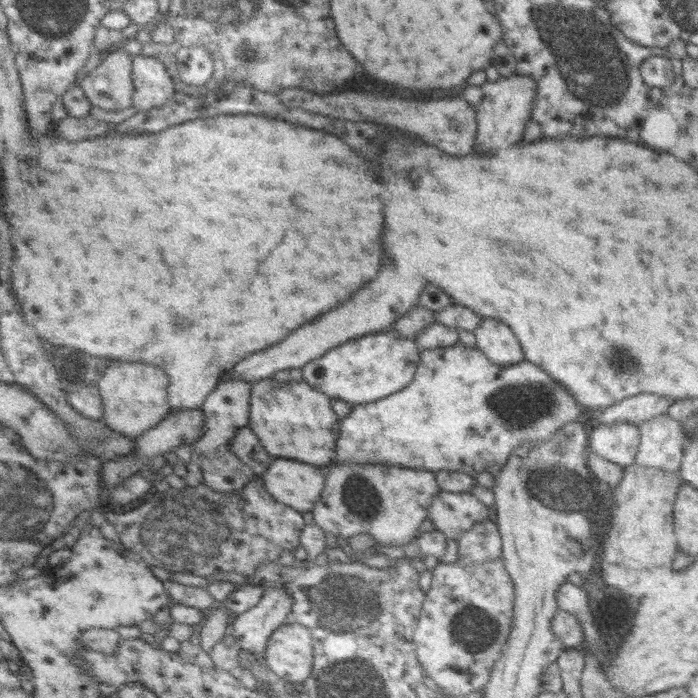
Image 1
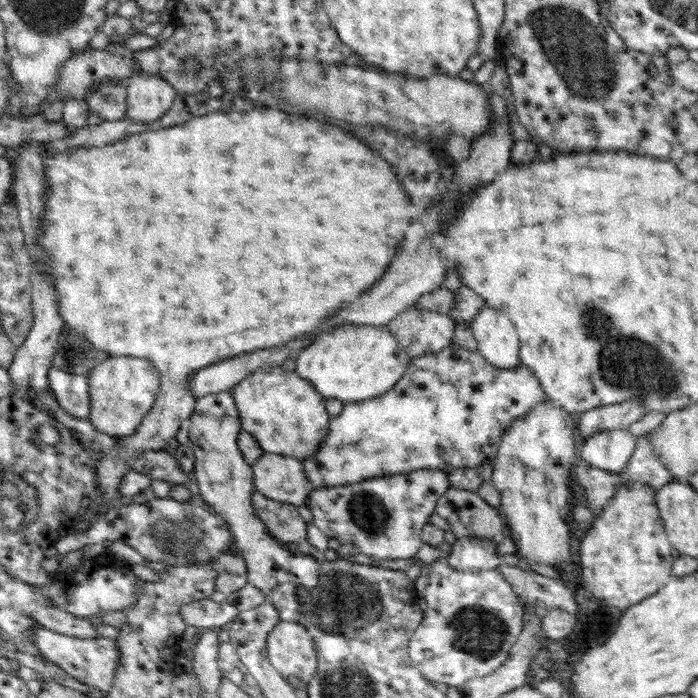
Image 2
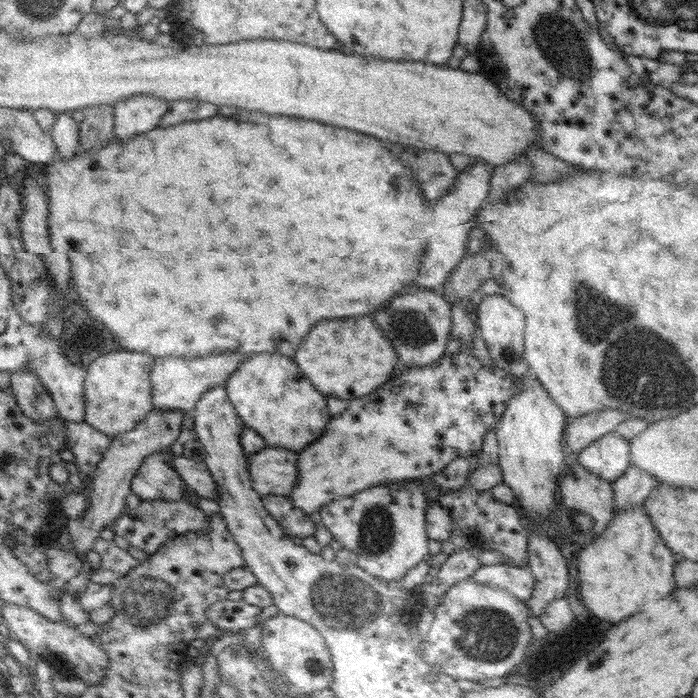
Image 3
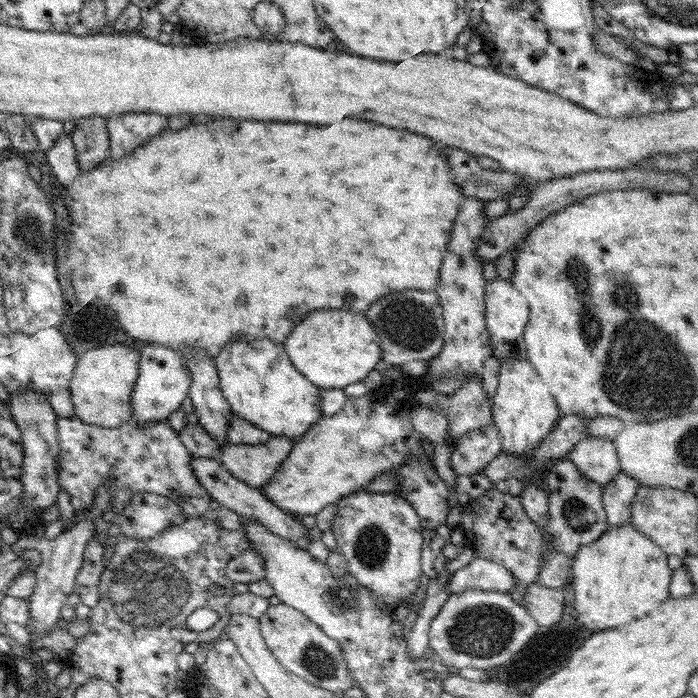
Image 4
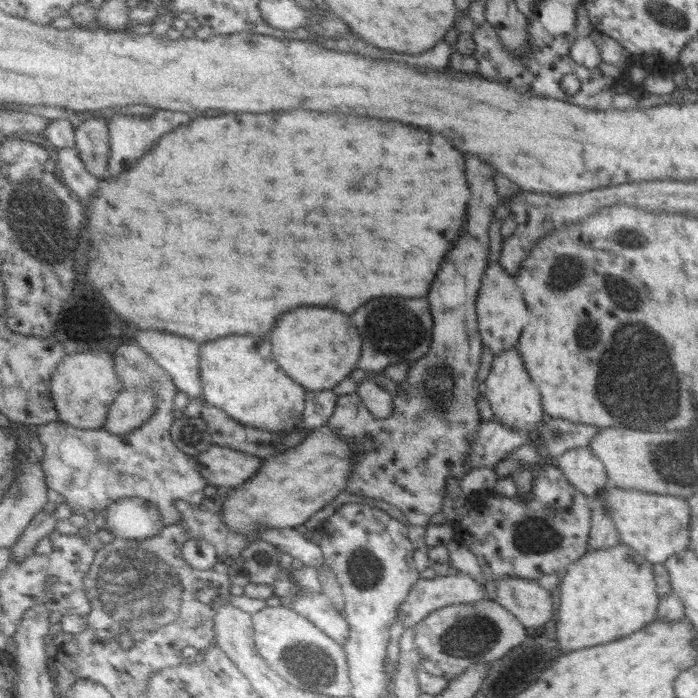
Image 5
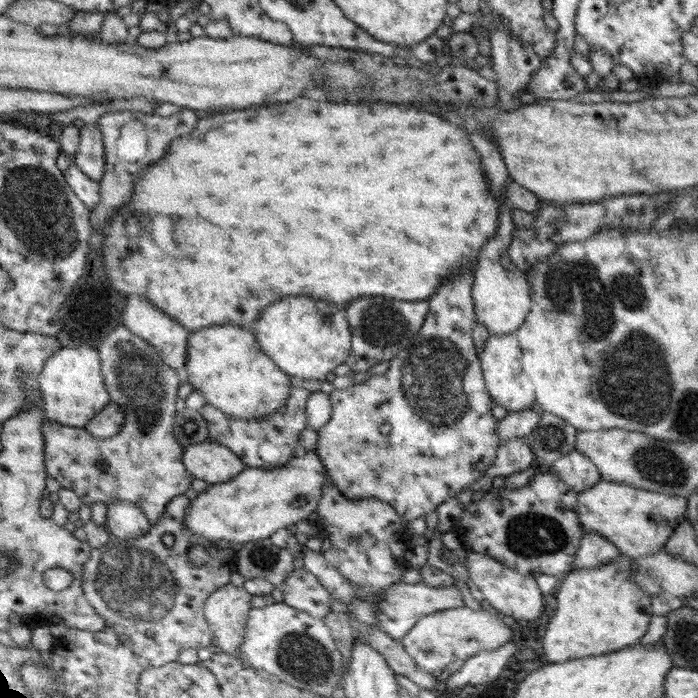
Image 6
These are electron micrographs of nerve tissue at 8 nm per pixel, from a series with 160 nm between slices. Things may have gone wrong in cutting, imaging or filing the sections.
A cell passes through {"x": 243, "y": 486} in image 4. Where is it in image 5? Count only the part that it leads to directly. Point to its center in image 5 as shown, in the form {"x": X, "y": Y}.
{"x": 289, "y": 541}

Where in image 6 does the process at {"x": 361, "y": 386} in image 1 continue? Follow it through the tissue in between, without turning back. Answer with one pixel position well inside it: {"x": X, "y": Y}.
{"x": 309, "y": 339}

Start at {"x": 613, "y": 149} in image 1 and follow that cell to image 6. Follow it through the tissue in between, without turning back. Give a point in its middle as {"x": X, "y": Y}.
{"x": 681, "y": 335}

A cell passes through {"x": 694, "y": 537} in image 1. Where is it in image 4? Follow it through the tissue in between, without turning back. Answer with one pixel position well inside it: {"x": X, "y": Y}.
{"x": 670, "y": 518}

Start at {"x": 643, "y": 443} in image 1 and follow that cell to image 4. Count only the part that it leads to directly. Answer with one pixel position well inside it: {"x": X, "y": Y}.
{"x": 617, "y": 496}

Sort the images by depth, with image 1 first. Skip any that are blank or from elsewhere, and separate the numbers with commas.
1, 2, 3, 4, 5, 6

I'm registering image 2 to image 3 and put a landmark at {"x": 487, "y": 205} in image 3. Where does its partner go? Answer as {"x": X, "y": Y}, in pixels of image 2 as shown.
{"x": 494, "y": 204}

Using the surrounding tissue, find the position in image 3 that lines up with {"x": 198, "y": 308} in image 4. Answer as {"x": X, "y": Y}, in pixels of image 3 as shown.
{"x": 198, "y": 312}

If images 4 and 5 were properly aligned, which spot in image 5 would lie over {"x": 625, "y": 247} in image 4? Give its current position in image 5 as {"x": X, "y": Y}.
{"x": 618, "y": 252}

